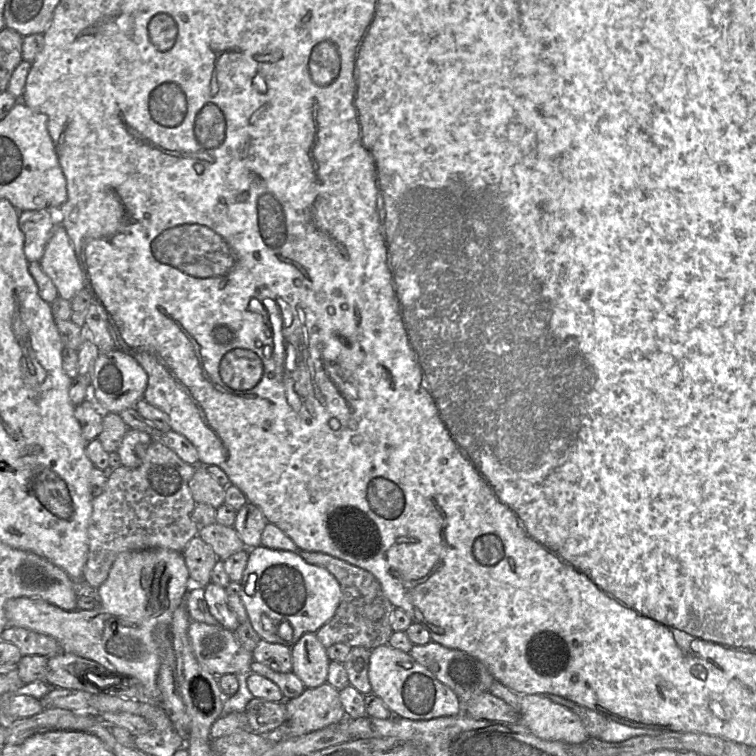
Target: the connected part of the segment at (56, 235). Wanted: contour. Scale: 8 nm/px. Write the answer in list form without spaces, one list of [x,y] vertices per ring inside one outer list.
[[[58,222],[49,238],[40,266],[58,290],[59,297],[71,301],[84,289],[81,267],[65,228]]]

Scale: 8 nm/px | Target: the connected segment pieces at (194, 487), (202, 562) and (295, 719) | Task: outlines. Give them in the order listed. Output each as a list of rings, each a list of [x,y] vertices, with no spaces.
[[[196,465],[189,488],[196,504],[209,504],[218,509],[225,502],[226,488],[219,484],[204,465]]]
[[[199,535],[193,537],[182,551],[187,566],[191,586],[205,587],[211,582],[211,572],[218,556],[212,547],[202,540]]]
[[[325,682],[315,688],[305,688],[299,697],[285,700],[287,719],[279,733],[298,737],[345,719],[339,692]]]

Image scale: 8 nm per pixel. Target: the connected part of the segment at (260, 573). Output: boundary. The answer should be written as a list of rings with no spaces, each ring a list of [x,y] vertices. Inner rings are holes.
[[[261,544],[249,549],[241,598],[261,639],[292,648],[304,634],[316,633],[335,615],[342,591],[330,571],[308,563],[298,551],[270,549]]]

